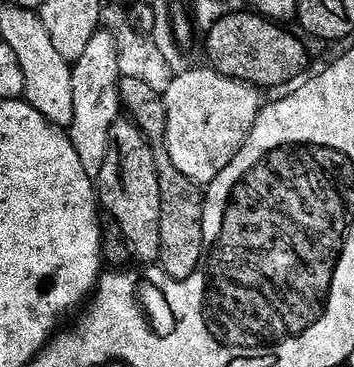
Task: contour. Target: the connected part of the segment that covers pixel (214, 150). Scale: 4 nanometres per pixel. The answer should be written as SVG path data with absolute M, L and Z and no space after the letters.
M209 67L177 73L163 95L165 142L170 163L194 184L208 186L232 162L255 125L264 100L253 85L229 79Z

